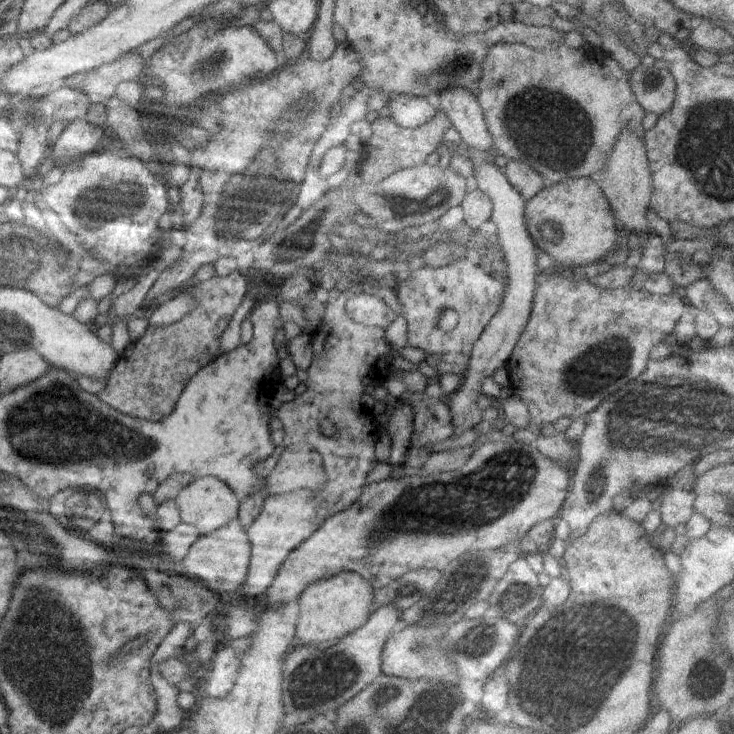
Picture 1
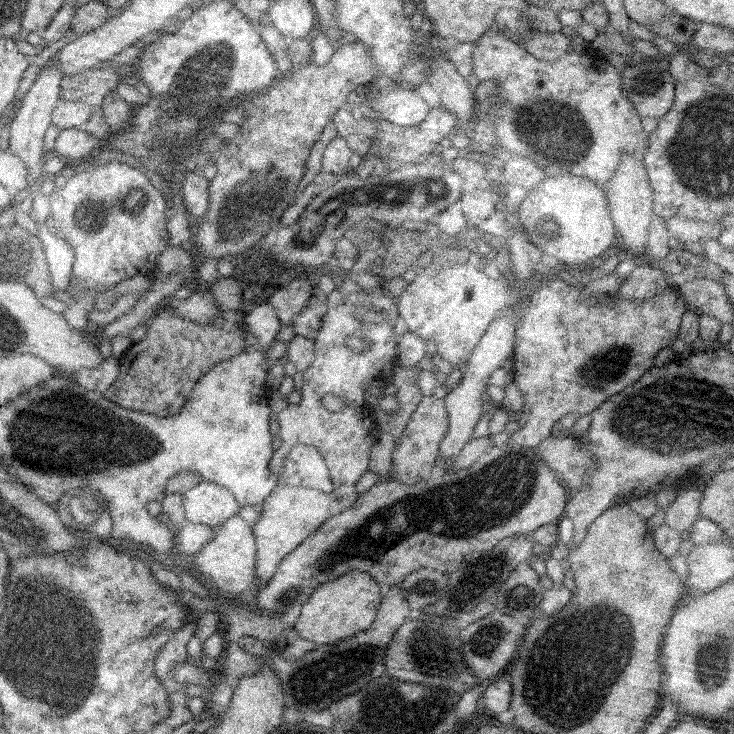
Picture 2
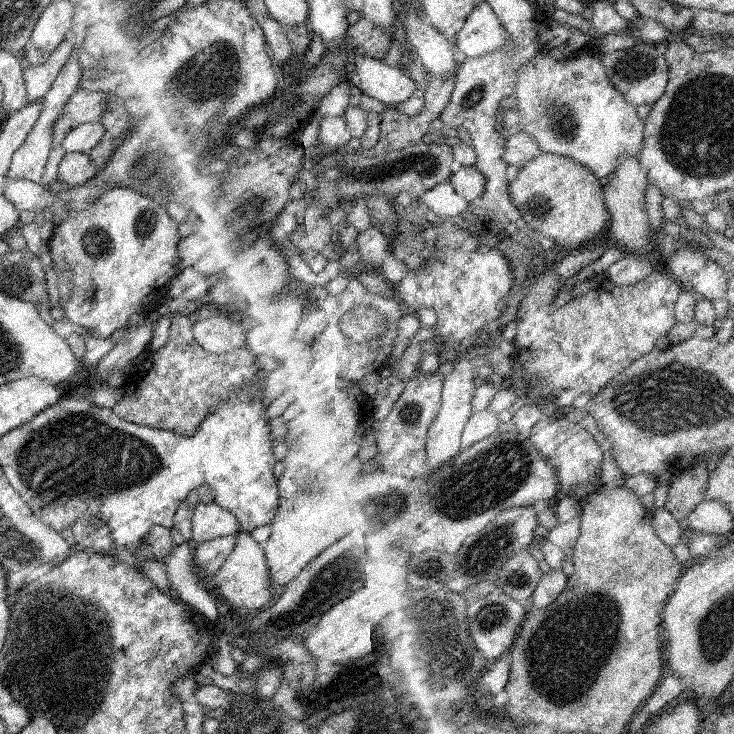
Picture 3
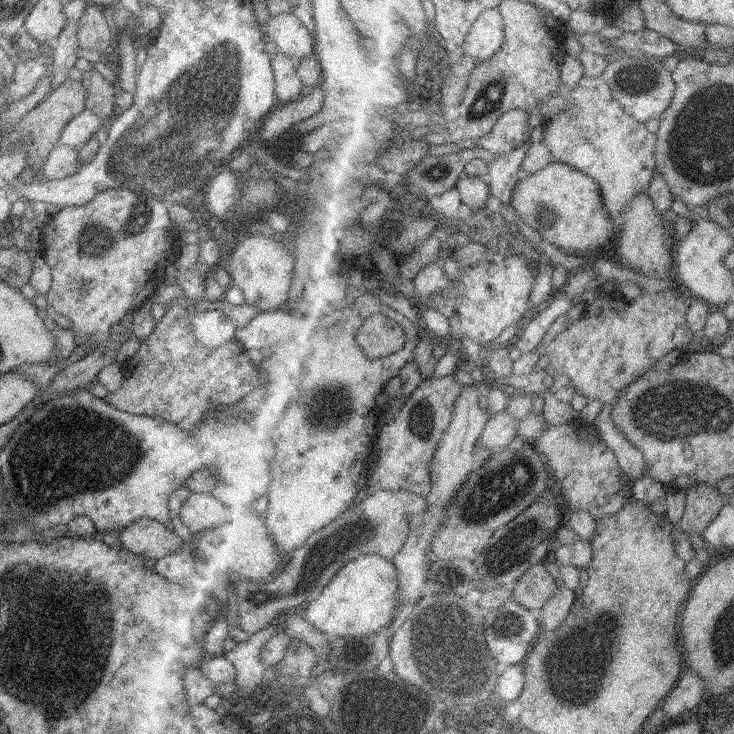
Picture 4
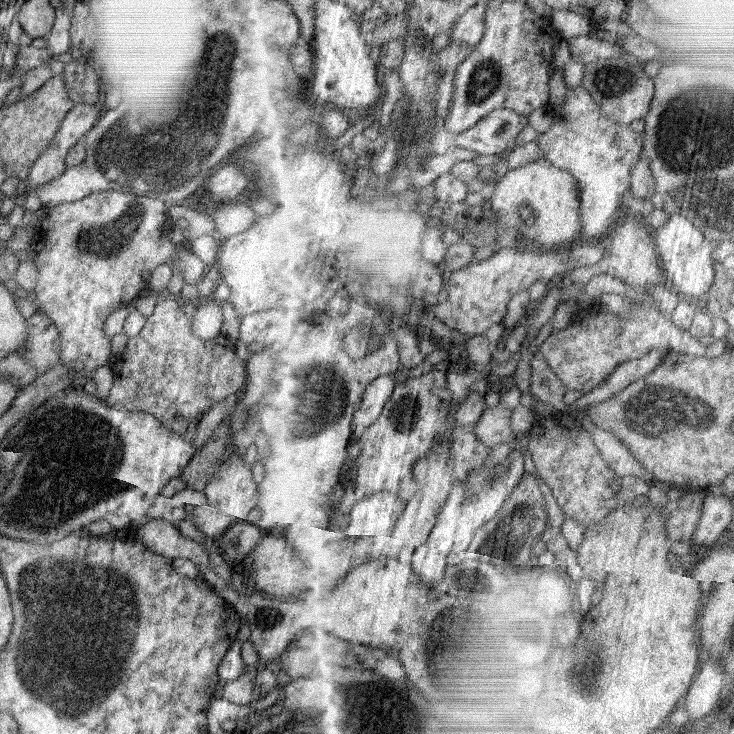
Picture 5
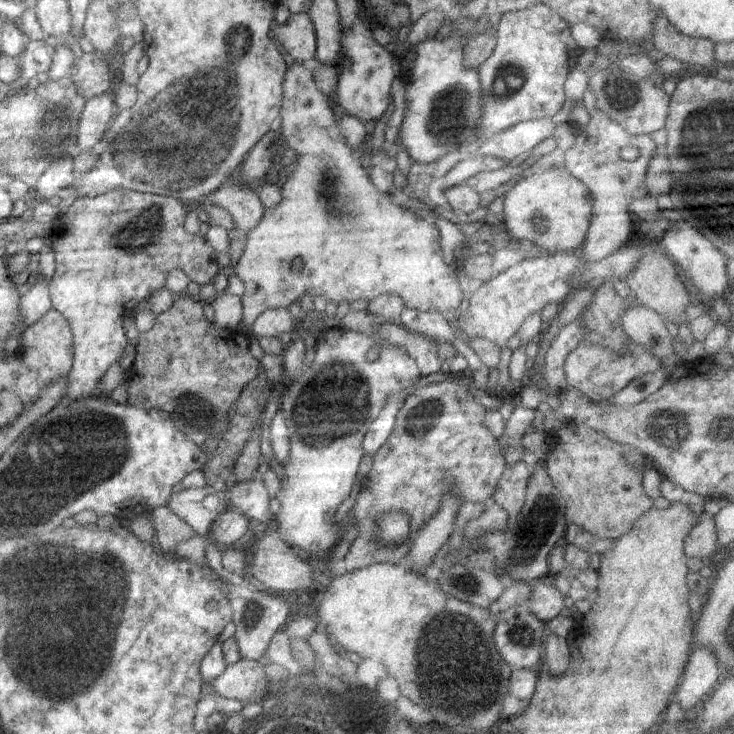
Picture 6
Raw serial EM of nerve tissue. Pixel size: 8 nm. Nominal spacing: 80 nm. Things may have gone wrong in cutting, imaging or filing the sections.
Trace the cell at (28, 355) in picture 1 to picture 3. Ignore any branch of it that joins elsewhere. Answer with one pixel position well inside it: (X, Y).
(16, 404)

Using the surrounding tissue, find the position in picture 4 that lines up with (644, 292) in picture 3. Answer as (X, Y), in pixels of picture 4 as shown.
(653, 302)

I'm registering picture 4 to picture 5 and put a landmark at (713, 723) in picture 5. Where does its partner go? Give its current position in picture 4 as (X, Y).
(702, 718)

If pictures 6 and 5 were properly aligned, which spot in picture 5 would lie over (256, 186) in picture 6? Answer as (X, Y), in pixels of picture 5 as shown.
(243, 190)

